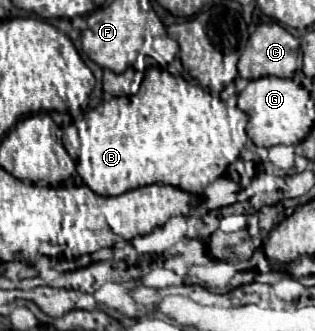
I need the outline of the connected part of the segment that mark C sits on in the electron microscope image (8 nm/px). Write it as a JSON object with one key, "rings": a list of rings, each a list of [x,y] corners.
{"rings":[[[263,23],[249,37],[243,55],[239,57],[237,69],[243,79],[257,79],[267,75],[291,79],[293,73],[297,71],[297,61],[299,61],[299,41],[295,39],[295,35],[291,35],[287,29],[283,29],[277,23]]]}

